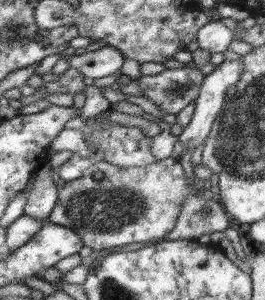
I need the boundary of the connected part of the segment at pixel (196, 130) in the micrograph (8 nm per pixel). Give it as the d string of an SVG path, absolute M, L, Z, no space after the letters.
M225 60L211 74L204 76L198 98L194 100L194 114L191 123L179 134L178 140L194 152L211 133L215 120L223 111L226 93L230 86L237 85L243 75L243 60Z

